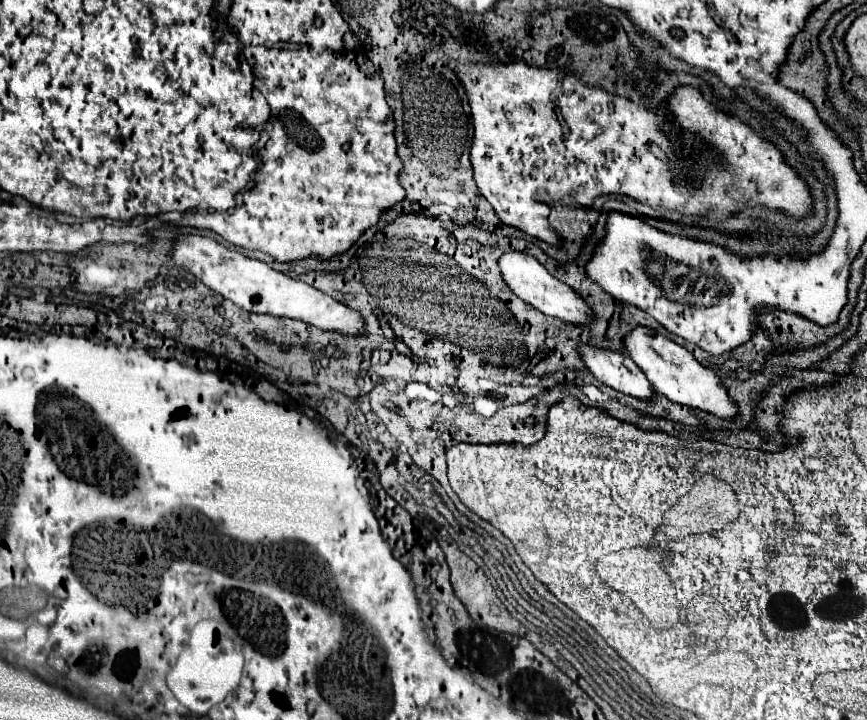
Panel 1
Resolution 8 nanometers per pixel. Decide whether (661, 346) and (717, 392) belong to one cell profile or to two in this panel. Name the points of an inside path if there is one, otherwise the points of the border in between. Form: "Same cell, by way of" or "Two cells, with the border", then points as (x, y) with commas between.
Same cell, by way of (688, 362)

